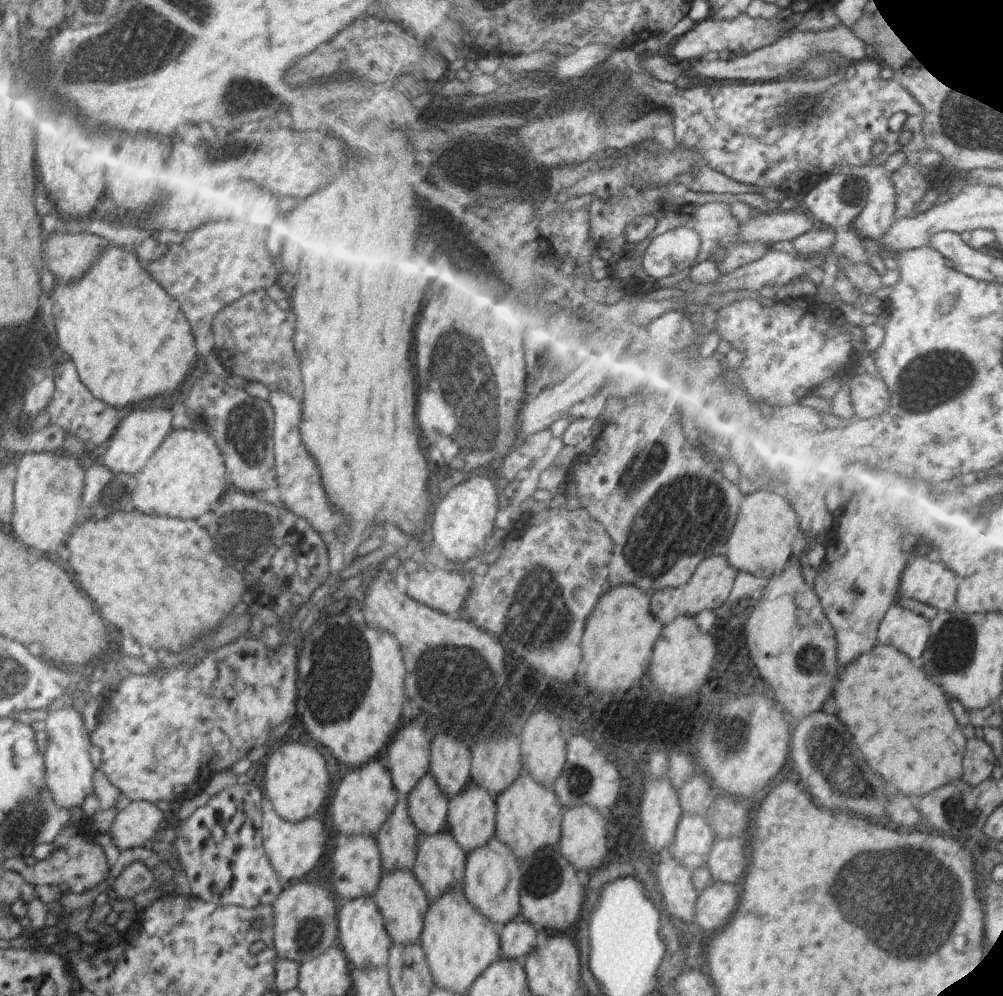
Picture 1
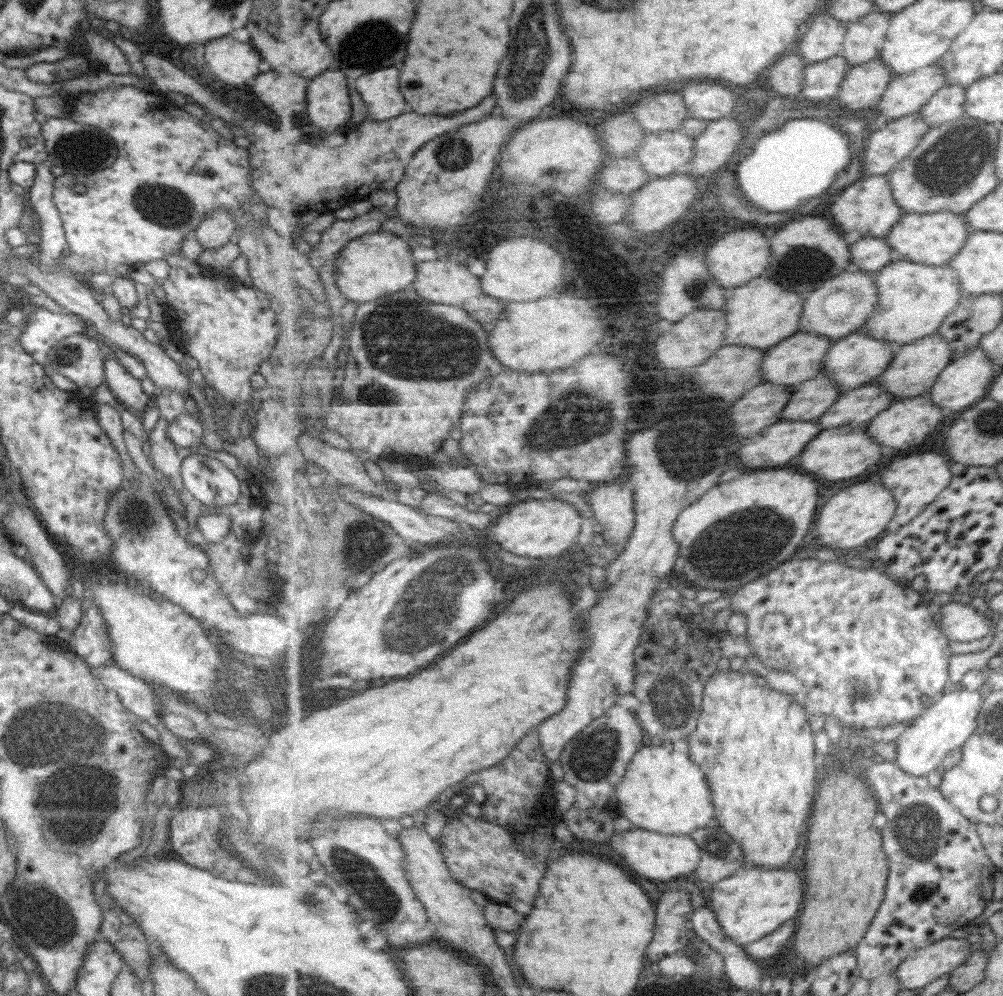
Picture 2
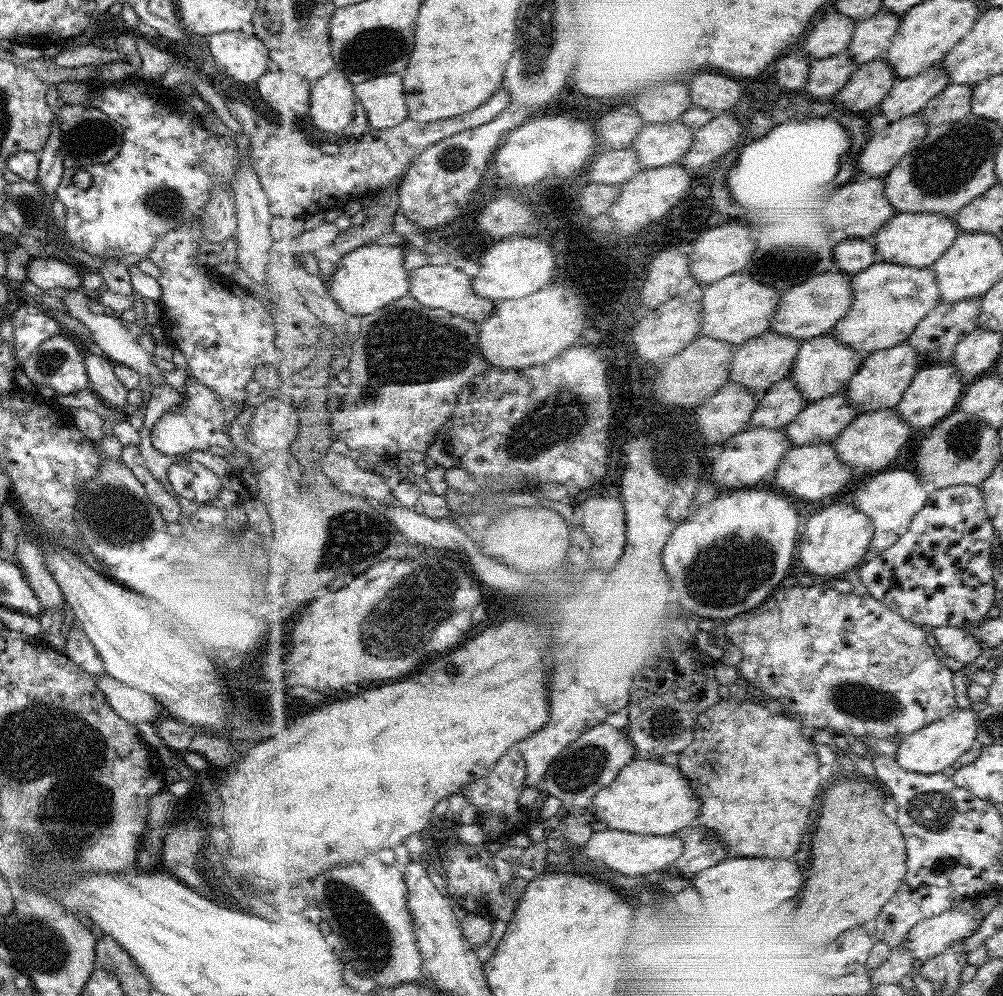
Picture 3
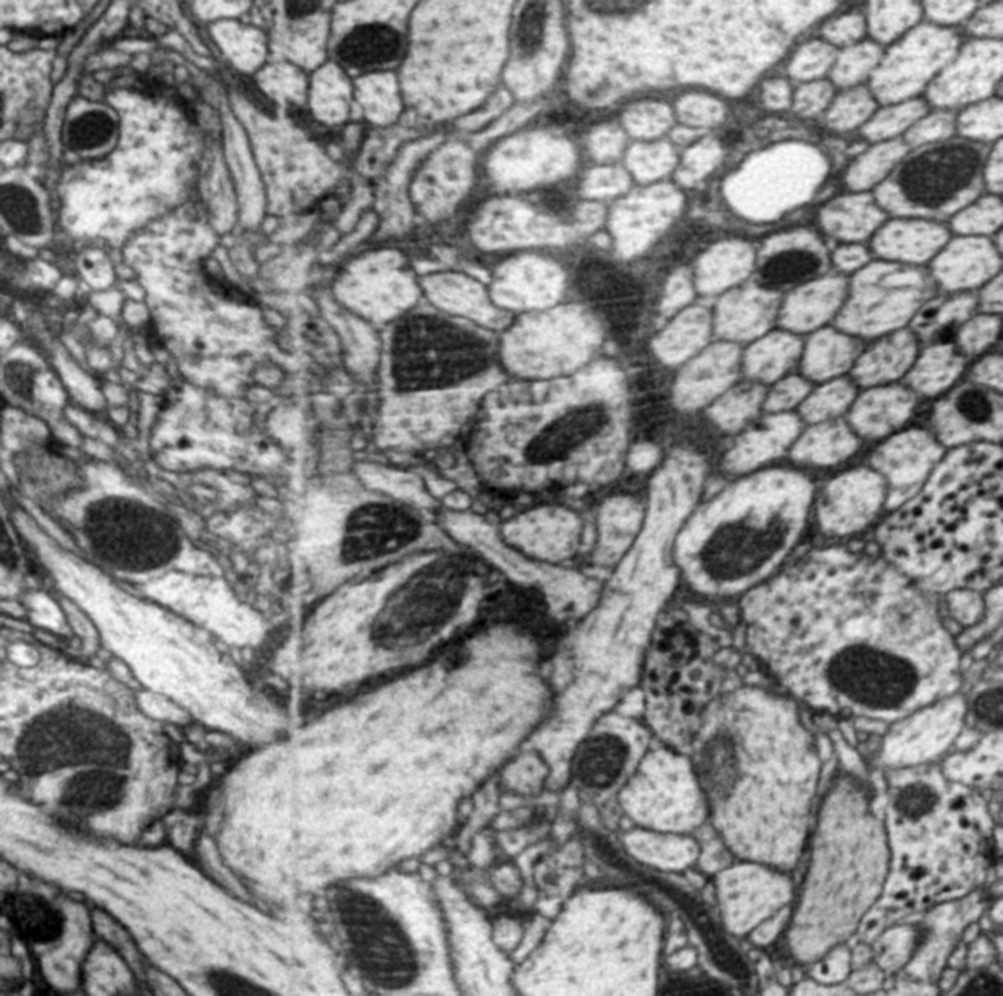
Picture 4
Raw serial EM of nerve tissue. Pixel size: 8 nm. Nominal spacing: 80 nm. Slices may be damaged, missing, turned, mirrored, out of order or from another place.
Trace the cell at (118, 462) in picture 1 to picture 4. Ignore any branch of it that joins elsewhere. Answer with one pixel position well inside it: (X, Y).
(668, 852)

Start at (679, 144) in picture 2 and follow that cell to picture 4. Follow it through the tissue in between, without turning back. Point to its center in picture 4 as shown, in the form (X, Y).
(649, 161)

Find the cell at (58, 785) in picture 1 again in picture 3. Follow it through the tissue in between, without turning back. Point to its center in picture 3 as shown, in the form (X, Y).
(933, 750)

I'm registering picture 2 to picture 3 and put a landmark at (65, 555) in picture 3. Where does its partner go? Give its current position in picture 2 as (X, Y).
(82, 556)

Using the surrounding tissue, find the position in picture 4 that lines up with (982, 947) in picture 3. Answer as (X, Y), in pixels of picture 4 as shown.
(953, 954)

